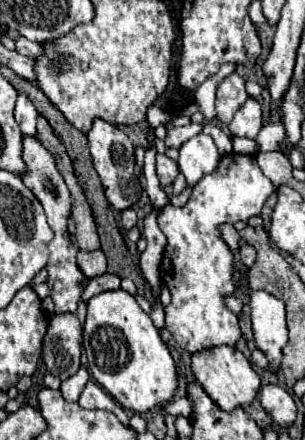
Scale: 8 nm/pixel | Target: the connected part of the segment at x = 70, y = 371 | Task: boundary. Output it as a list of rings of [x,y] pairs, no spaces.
[[[73,313],[53,315],[43,339],[43,361],[47,371],[61,381],[69,379],[79,369],[83,327]]]

